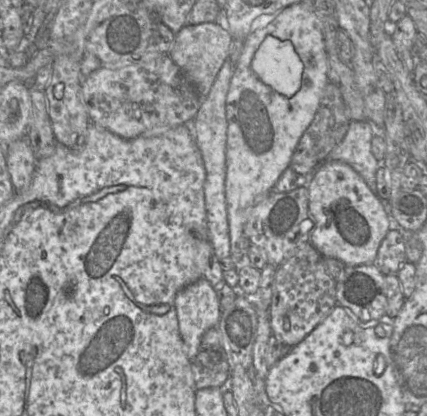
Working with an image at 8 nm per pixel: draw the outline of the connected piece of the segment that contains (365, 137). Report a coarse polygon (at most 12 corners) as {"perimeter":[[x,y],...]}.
{"perimeter":[[351,121],[325,160],[348,164],[377,192],[381,165],[371,151],[377,131]]}

